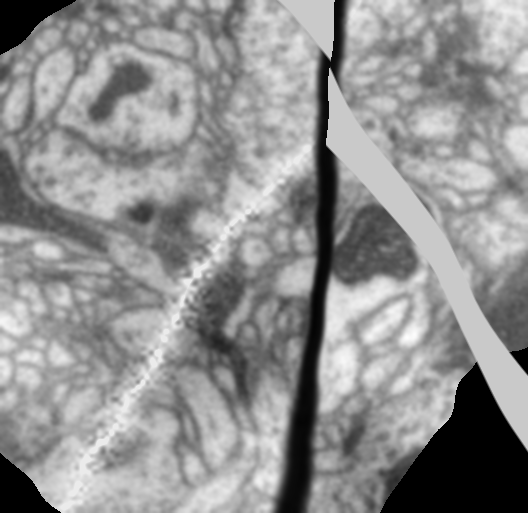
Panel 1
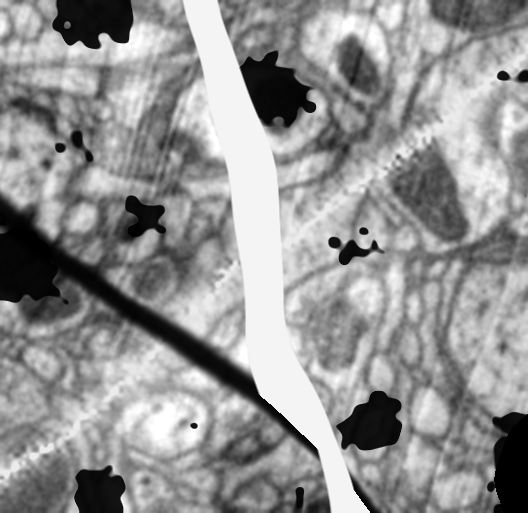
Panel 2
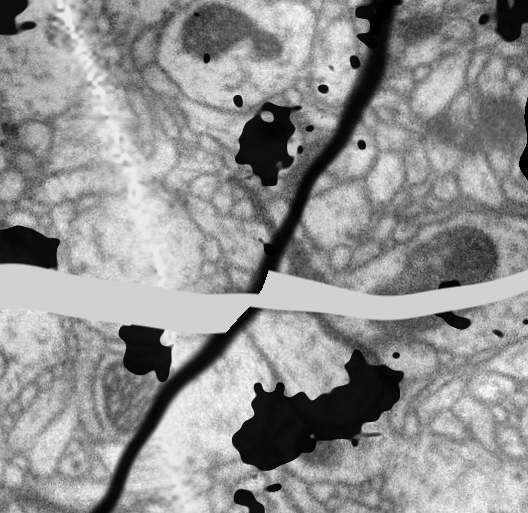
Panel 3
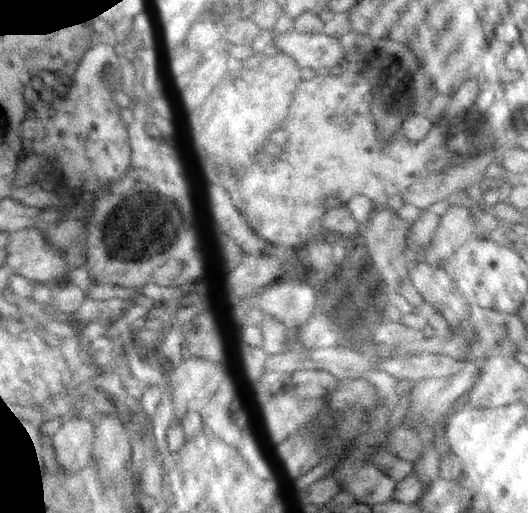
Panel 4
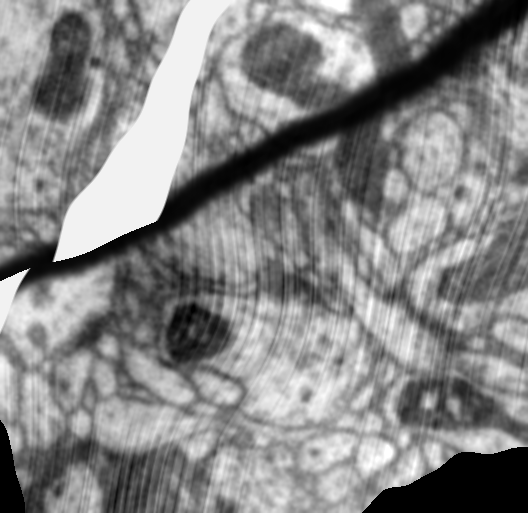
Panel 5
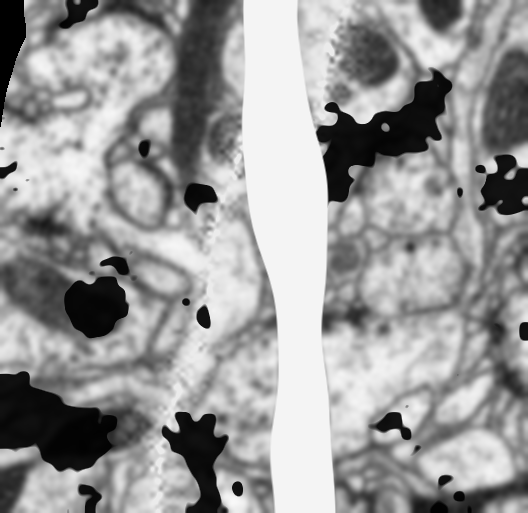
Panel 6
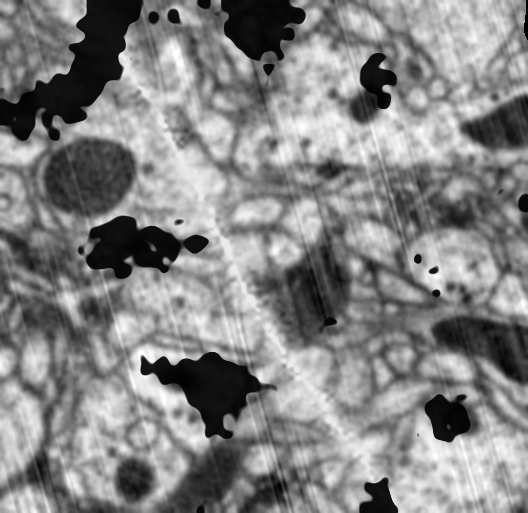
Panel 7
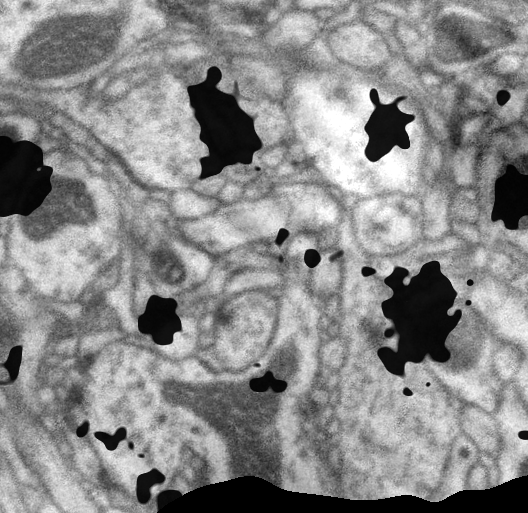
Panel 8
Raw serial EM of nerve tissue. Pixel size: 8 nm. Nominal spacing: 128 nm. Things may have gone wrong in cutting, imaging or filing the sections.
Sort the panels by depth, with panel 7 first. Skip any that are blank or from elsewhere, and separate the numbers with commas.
7, 4, 1, 3, 5, 6, 8, 2

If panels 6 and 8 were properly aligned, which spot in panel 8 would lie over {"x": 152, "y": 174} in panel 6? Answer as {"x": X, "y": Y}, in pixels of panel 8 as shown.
{"x": 225, "y": 332}

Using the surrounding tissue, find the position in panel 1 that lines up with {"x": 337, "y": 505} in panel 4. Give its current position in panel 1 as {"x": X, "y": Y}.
{"x": 346, "y": 405}

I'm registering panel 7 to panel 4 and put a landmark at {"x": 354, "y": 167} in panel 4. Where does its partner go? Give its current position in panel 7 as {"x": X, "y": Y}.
{"x": 354, "y": 135}

